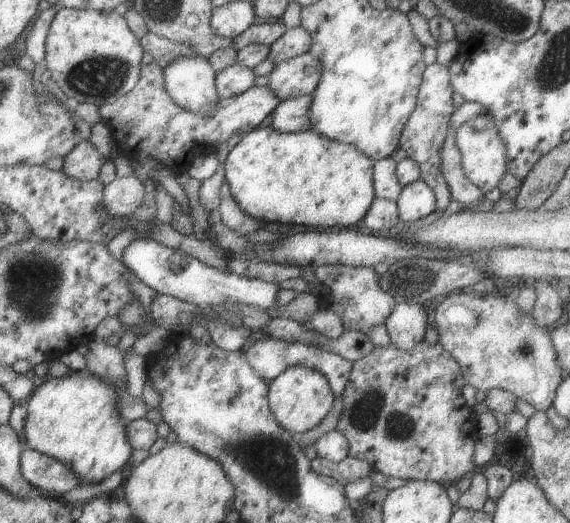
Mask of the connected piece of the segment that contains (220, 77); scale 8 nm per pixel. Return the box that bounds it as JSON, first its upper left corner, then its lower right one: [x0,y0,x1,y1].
[215,62,255,98]

